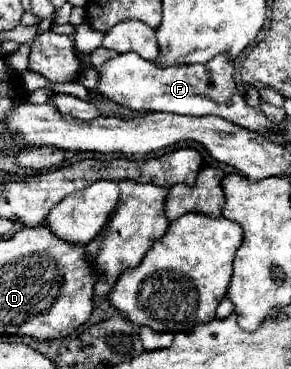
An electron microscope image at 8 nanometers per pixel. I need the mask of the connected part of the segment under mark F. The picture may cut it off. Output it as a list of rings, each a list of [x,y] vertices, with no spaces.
[[[118,54],[116,58],[104,62],[96,68],[98,72],[98,92],[128,108],[138,112],[174,112],[174,114],[188,114],[188,116],[220,116],[228,122],[244,126],[258,136],[274,134],[270,130],[270,120],[264,116],[262,110],[250,108],[246,100],[240,96],[234,78],[232,78],[234,62],[224,54],[216,56],[208,64],[200,66],[170,66],[170,68],[156,68],[152,62],[142,60],[136,54]]]

